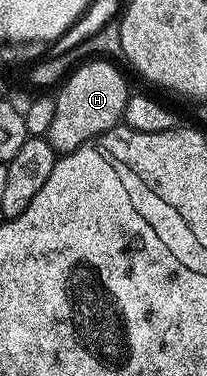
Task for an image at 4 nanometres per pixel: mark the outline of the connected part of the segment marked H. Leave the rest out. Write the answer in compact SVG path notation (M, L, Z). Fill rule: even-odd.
M87 60L76 65L65 78L55 95L56 110L53 112L53 124L45 136L51 147L60 155L75 150L98 134L112 130L123 122L125 104L129 97L127 82L123 74L111 60Z

